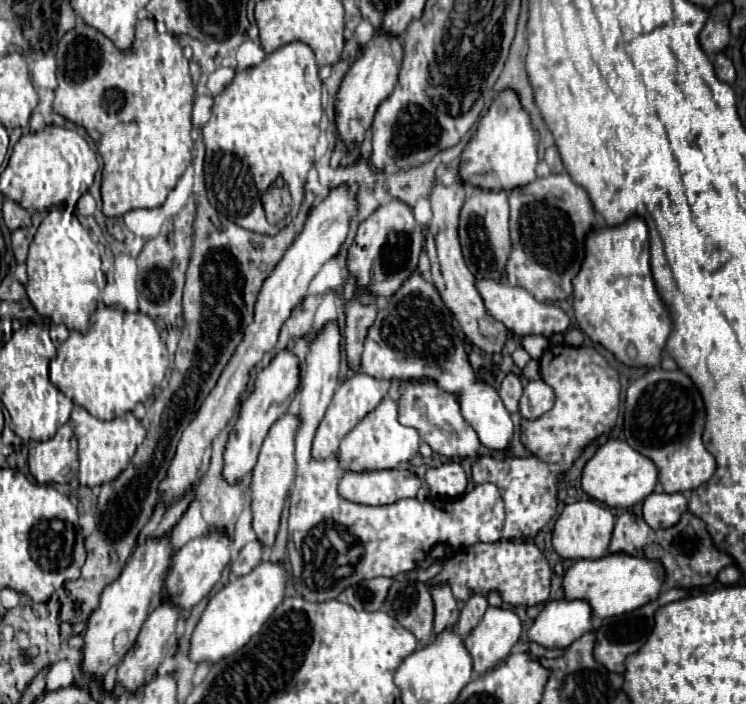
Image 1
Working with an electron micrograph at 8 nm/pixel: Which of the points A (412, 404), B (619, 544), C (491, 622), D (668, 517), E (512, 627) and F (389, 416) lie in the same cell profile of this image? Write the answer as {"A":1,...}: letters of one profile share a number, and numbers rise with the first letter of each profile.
{"A":1,"B":2,"C":3,"D":4,"E":3,"F":5}

